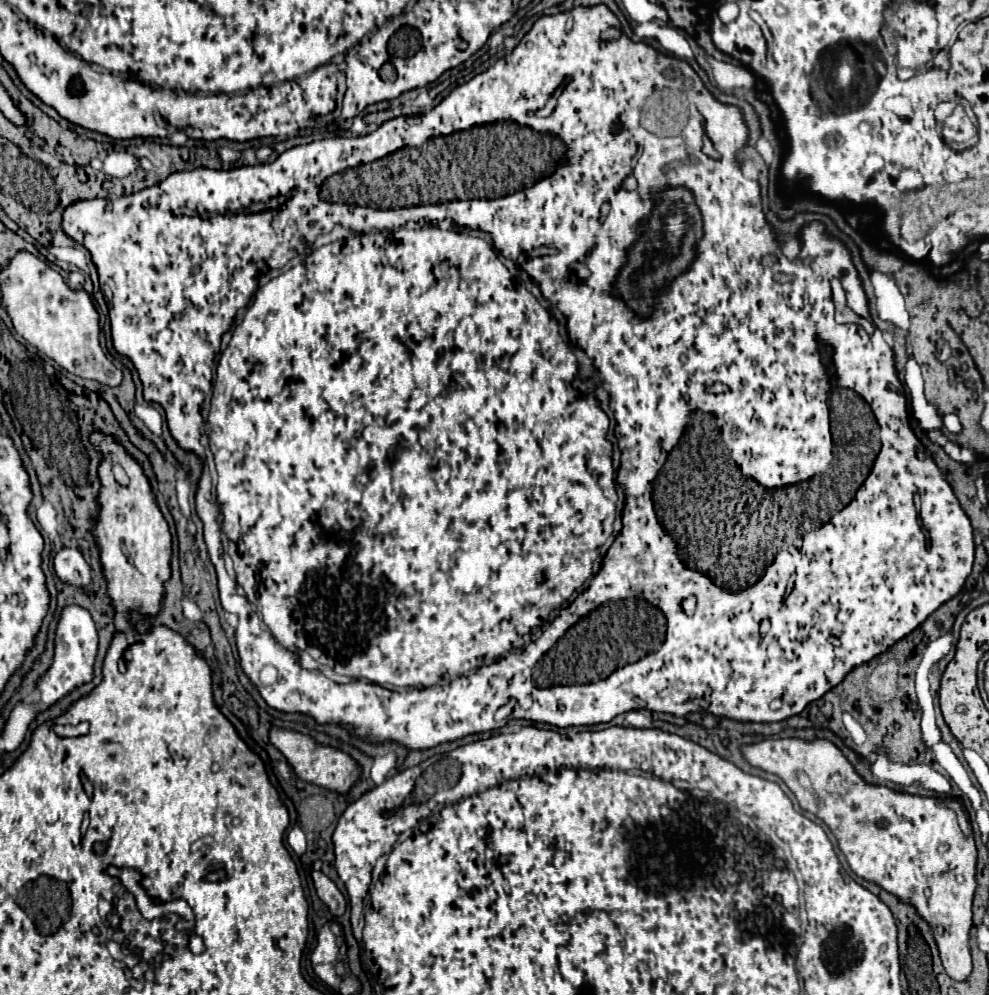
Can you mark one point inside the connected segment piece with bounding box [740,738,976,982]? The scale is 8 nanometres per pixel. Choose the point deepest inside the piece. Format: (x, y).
(912, 846)

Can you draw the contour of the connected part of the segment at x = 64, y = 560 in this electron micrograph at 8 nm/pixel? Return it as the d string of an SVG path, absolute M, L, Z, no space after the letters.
M62 548L53 559L56 576L72 586L88 586L90 584L90 566L84 556L76 548Z

